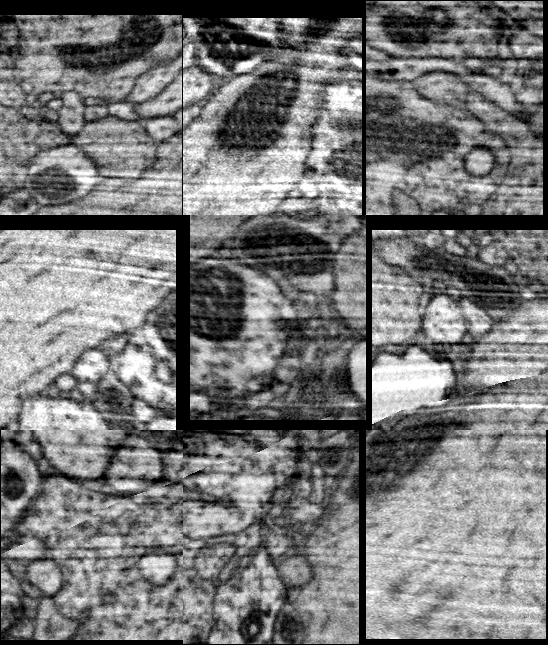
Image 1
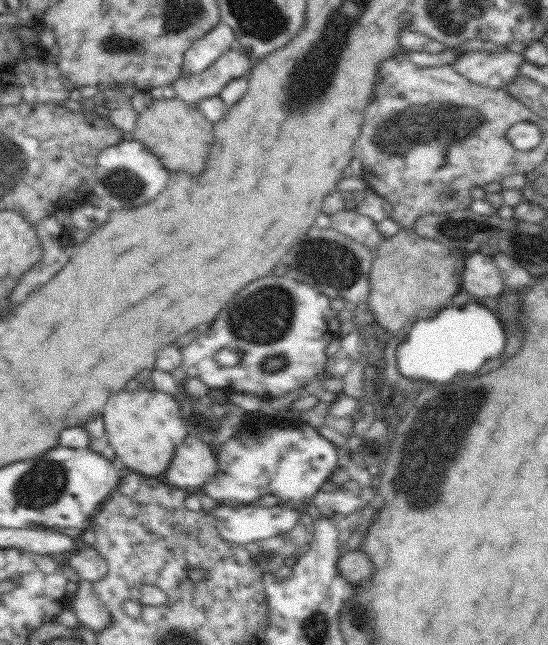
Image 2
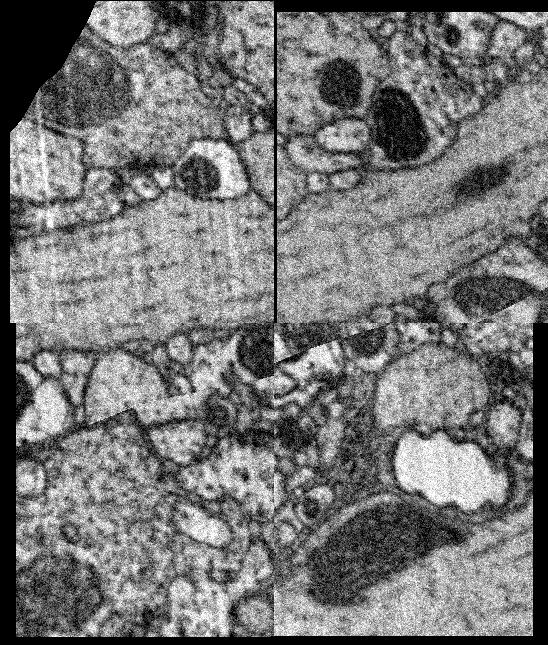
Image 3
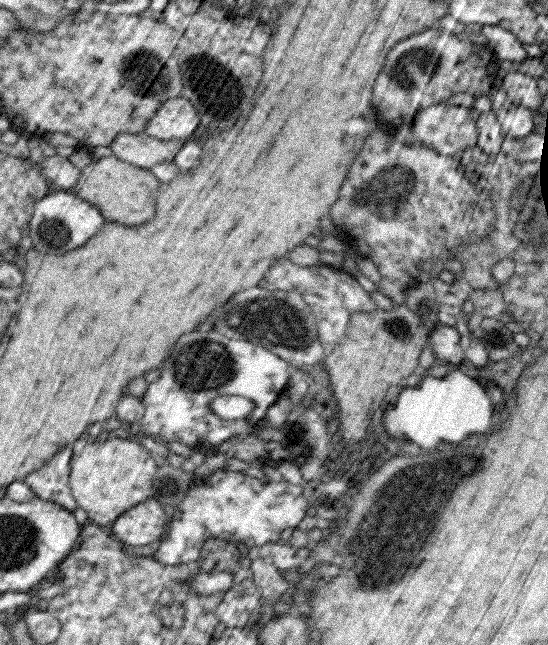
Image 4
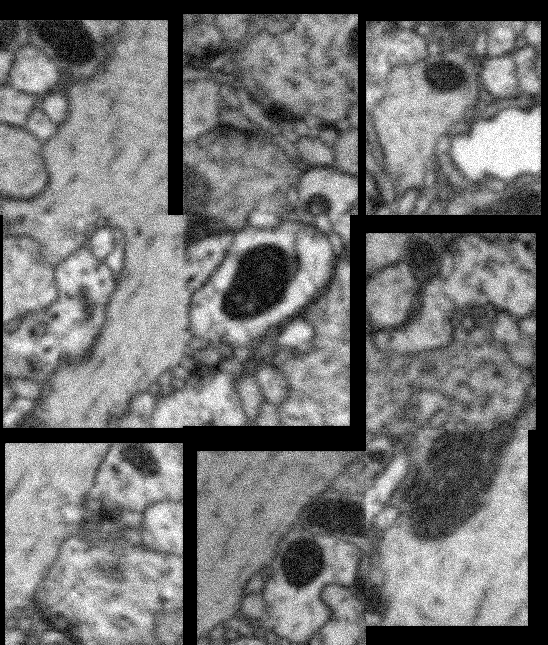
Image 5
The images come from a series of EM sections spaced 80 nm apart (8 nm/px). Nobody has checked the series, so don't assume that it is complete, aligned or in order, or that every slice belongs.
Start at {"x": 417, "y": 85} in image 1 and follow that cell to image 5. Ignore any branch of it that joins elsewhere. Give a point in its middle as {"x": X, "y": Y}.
{"x": 178, "y": 528}

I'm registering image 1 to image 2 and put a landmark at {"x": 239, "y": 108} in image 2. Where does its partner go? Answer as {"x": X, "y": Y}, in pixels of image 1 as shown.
{"x": 188, "y": 130}

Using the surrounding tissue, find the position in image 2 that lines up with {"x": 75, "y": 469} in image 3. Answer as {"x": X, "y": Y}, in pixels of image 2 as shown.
{"x": 123, "y": 536}

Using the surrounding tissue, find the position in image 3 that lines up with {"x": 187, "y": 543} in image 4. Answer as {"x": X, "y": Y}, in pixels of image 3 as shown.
{"x": 207, "y": 482}

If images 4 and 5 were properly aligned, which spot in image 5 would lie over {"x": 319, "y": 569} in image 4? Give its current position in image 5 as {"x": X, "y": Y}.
{"x": 376, "y": 513}

